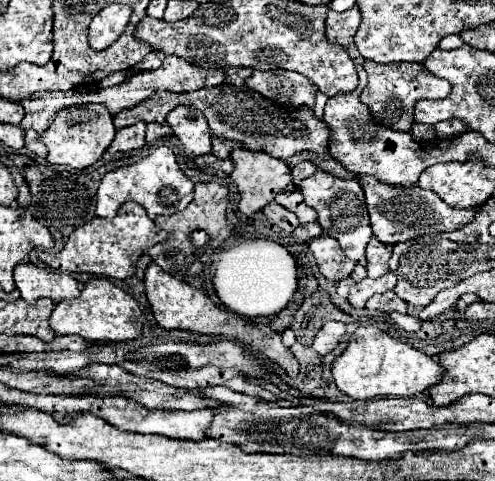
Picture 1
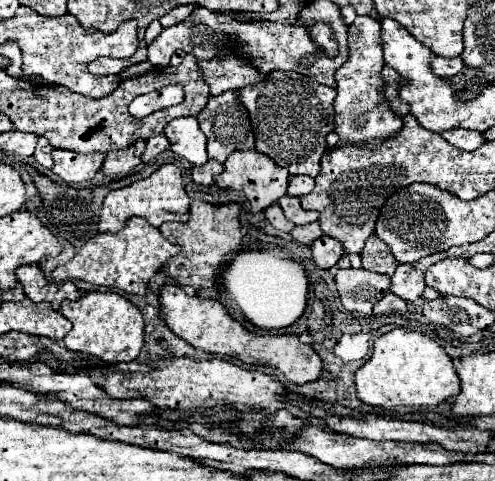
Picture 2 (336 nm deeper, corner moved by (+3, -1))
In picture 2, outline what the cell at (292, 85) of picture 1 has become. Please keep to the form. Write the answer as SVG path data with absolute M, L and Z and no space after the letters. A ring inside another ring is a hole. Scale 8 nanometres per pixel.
M274 70L258 84L238 90L240 102L248 108L256 150L270 156L278 166L288 168L292 176L308 174L318 176L320 158L328 150L326 136L334 132L334 98L336 90L318 84L310 76L298 72Z

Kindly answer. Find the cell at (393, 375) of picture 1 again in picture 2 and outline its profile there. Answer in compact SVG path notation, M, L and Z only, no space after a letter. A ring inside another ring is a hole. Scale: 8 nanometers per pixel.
M396 328L374 342L372 358L356 372L356 388L360 402L380 410L418 410L454 398L460 392L460 378L454 370L452 358L440 344L420 332Z

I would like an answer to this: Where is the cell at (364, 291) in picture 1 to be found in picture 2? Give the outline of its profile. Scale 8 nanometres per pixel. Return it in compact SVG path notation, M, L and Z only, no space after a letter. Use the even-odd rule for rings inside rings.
M340 268L336 272L336 288L346 310L372 316L372 306L390 288L390 278L364 268Z

